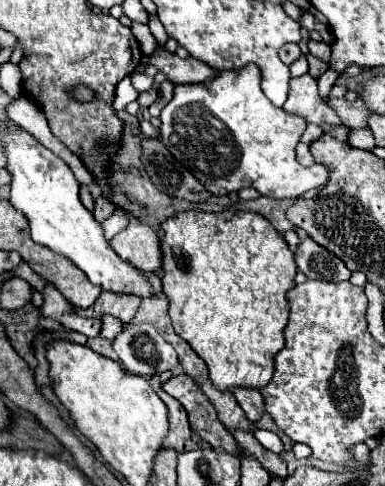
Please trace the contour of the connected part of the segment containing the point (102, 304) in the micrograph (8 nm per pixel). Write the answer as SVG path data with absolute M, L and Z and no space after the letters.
M101 292L101 298L89 306L89 308L75 308L79 316L103 316L103 314L113 314L119 318L123 324L127 324L137 308L139 308L141 298L131 296L131 294L111 294L111 292Z

